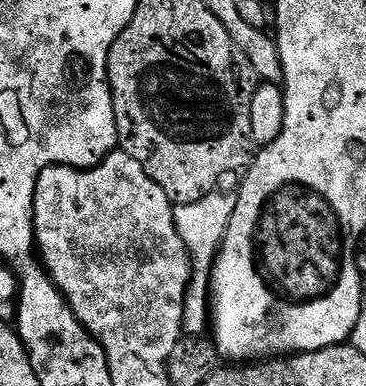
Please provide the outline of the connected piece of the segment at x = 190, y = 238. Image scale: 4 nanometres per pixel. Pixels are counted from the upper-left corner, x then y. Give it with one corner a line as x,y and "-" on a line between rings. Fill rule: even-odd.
214,191
195,203
176,206
175,227
179,231
179,239
189,252
193,261
193,277
189,280
189,290
185,296
183,311
183,333
186,337
204,337
211,329
211,278
213,264
217,261
217,252
221,250
221,241
225,238
227,227
231,223
231,215
235,215
236,196

